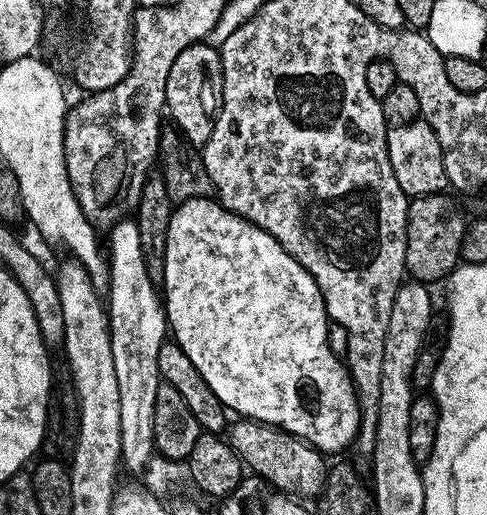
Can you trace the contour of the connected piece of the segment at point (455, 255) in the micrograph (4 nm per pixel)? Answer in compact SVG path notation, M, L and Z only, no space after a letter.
M448 194L418 195L409 199L407 225L405 226L405 269L416 282L434 285L440 279L448 280L462 262L461 242L465 236L467 219L457 212L457 207L448 199Z

